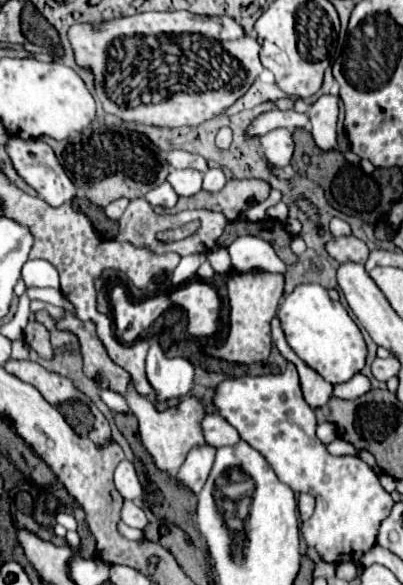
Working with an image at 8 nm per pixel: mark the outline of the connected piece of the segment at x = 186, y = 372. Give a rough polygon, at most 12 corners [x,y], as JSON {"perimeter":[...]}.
{"perimeter":[[158,343],[146,357],[156,401],[194,389],[194,365],[168,359]]}

